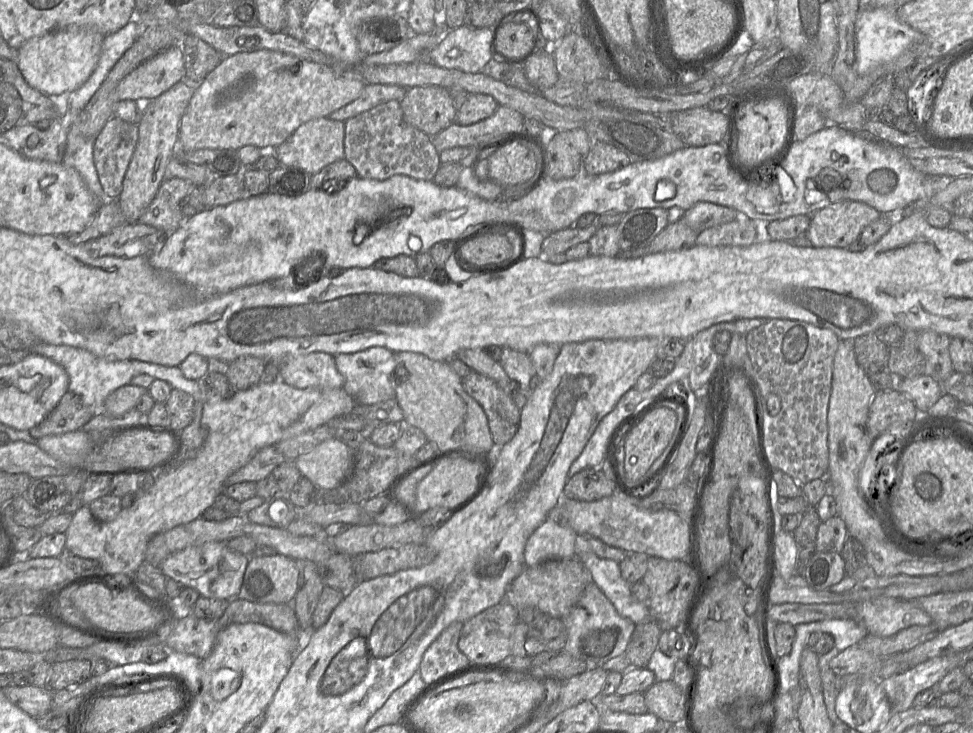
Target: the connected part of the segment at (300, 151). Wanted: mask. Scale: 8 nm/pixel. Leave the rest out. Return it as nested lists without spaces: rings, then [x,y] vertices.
[[[322,117],[300,125],[293,134],[272,152],[281,164],[299,168],[310,175],[321,171],[325,166],[345,158],[345,122]]]

